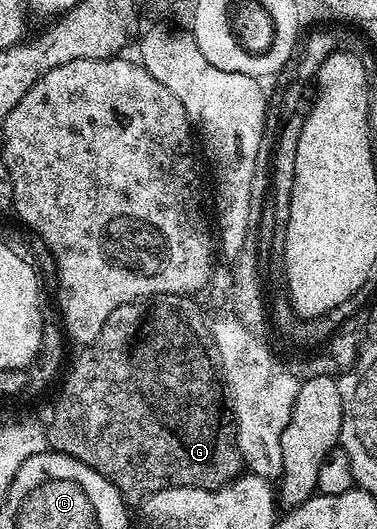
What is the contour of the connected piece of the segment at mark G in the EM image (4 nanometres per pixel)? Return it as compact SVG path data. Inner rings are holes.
M160 293L152 297L144 297L140 301L129 301L112 315L104 323L100 335L88 346L81 350L82 353L70 365L70 370L65 370L66 382L58 393L58 402L50 413L50 425L45 426L47 443L49 448L56 453L63 453L72 459L80 459L88 467L100 471L109 479L116 488L121 491L122 496L130 503L141 503L154 493L165 489L220 489L223 485L229 485L235 477L243 472L242 456L238 450L238 430L236 422L228 412L228 401L224 396L224 381L220 376L219 366L215 358L206 354L207 347L211 344L211 326L202 318L202 313L194 309L189 296L176 293Z

